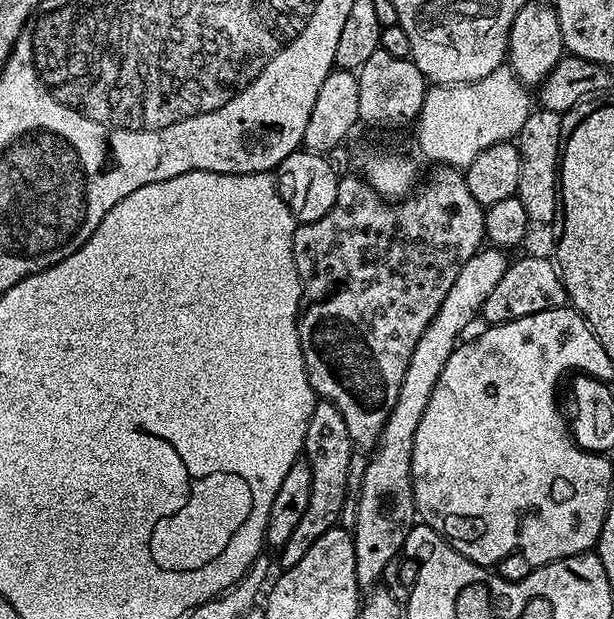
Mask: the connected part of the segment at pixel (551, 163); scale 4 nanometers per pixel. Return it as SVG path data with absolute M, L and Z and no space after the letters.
M536 108L529 113L526 124L522 124L518 135L522 172L518 176L518 188L515 197L522 200L529 219L536 222L557 221L560 201L560 156L562 143L566 138L565 119L558 112Z

